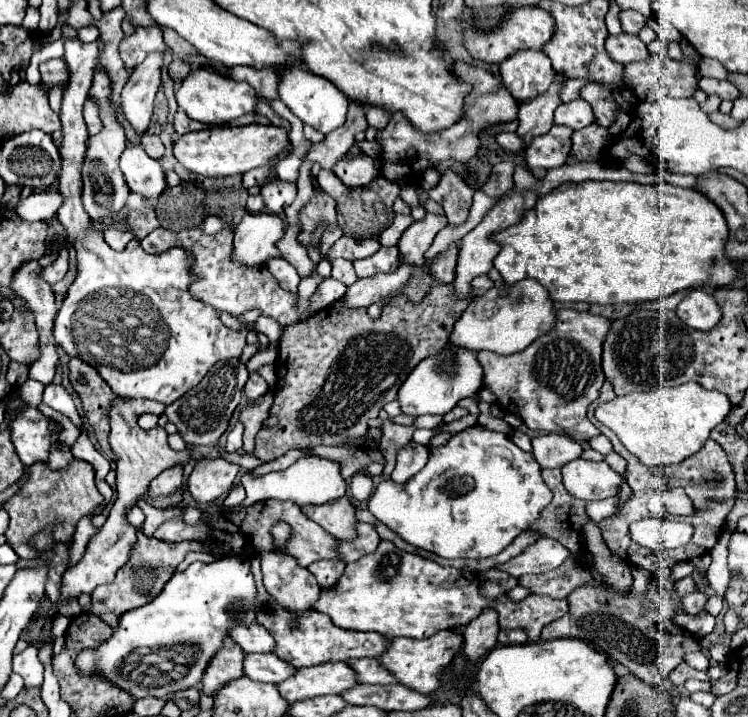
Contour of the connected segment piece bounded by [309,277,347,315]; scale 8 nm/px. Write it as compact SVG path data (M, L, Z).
M331 277L325 278L310 297L309 311L311 315L331 306L345 294L346 289L346 285L342 282Z

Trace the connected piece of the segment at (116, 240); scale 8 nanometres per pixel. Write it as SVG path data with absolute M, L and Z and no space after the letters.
M109 227L104 230L105 241L116 251L122 251L132 238L134 237L130 232L122 232Z

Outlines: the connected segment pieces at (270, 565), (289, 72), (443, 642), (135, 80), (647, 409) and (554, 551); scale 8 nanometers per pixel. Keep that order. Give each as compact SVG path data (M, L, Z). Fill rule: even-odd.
M278 550L260 552L262 560L262 582L266 592L284 606L292 616L314 610L312 604L320 598L320 588L314 576L298 566L296 558Z
M286 68L280 72L280 100L300 118L304 124L316 128L324 136L330 134L332 130L340 128L346 122L346 110L348 110L348 100L330 80L316 76L308 70L298 70L298 68Z
M442 630L426 640L416 640L416 638L392 638L390 648L382 654L380 662L384 668L388 668L400 684L410 686L422 694L432 694L442 686L442 676L448 672L450 662L454 660L456 652L462 648L464 636L454 630Z
M152 52L142 64L130 72L130 80L122 90L122 112L126 120L138 130L146 132L152 118L152 104L156 92L162 86L164 72L164 54Z
M686 382L676 388L616 396L596 408L596 418L614 430L626 450L644 466L670 466L696 454L708 440L710 430L718 426L730 410L732 404L726 394L704 390L696 382Z
M554 538L538 540L538 544L532 544L532 548L526 548L520 556L506 562L500 570L520 578L522 574L544 574L554 568L558 568L566 558L570 556L570 550Z

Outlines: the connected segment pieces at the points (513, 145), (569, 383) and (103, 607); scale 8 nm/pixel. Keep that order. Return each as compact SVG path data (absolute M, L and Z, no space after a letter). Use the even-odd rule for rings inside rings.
M502 132L497 135L498 144L506 150L516 152L524 148L524 142L516 132Z
M558 310L558 324L526 350L510 356L480 352L484 368L484 388L494 392L504 412L518 414L532 430L568 434L576 440L590 440L600 430L586 418L586 408L598 398L604 382L600 368L602 344L610 332L612 320L578 310Z
M138 532L138 542L134 544L132 556L116 572L114 582L98 586L92 592L94 606L92 606L90 612L100 616L110 628L118 628L118 620L124 612L128 612L132 608L140 608L140 606L144 606L146 602L152 602L158 596L162 586L170 580L176 566L184 560L184 556L188 552L210 552L210 550L204 544L196 542L196 540L184 540L184 542L172 544L172 542L164 542L164 540L158 540L158 538L148 538L142 532Z

